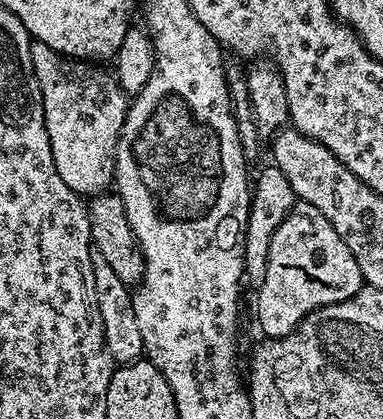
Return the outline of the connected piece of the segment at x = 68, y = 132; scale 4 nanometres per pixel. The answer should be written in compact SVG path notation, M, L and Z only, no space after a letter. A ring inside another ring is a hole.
M46 41L33 42L30 61L34 65L34 77L42 93L42 105L46 117L46 133L50 137L50 149L54 153L54 165L58 177L81 197L91 197L113 186L116 177L116 146L124 128L124 118L128 116L129 96L124 94L115 74L107 66L92 61L79 63L79 58L50 49Z

